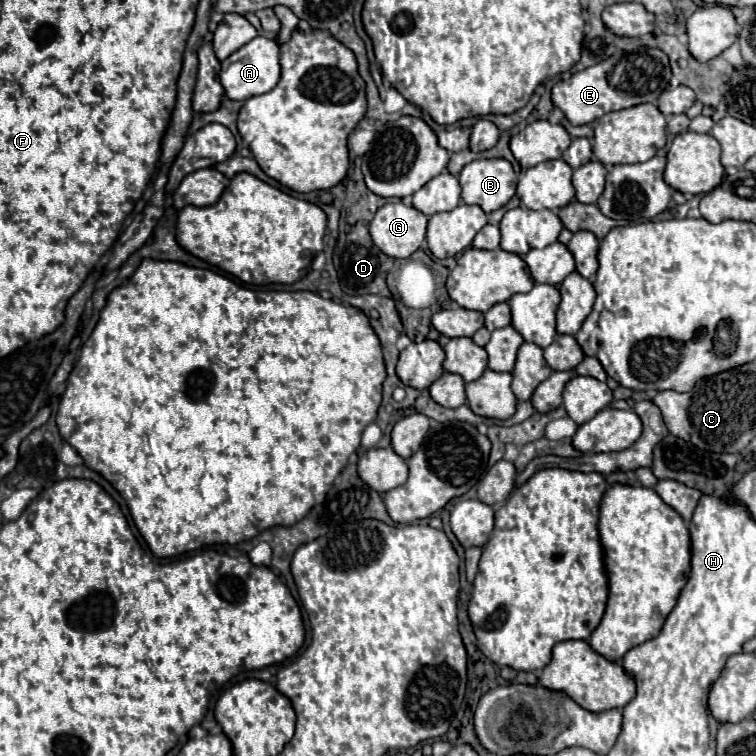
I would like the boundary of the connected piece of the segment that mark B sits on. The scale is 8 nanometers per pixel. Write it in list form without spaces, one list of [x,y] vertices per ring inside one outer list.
[[[505,159],[471,161],[459,173],[461,199],[481,207],[487,215],[501,209],[515,195],[517,173]]]

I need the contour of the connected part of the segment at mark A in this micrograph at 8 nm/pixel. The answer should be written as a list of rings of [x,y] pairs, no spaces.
[[[257,35],[255,39],[245,43],[241,49],[237,49],[233,55],[229,55],[221,63],[221,75],[219,75],[225,95],[235,101],[245,101],[249,97],[263,95],[263,93],[271,91],[279,83],[279,77],[281,77],[279,45],[265,35]]]

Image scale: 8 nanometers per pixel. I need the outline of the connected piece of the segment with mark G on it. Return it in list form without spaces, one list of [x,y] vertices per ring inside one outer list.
[[[387,203],[369,223],[373,243],[393,259],[407,259],[425,241],[427,217],[411,205]]]

